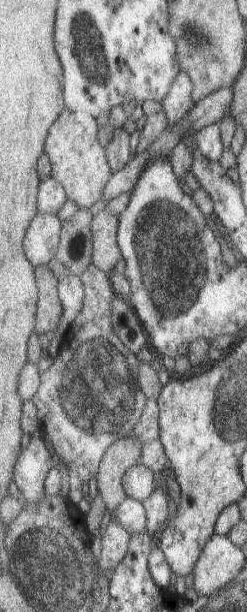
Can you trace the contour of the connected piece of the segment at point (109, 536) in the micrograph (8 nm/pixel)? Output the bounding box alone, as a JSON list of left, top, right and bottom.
[100,522,135,570]

